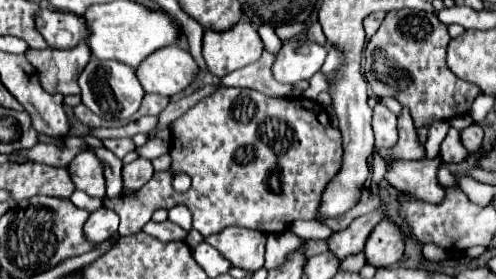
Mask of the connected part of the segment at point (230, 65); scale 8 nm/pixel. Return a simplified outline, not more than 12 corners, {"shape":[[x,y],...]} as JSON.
{"shape":[[241,19],[227,31],[203,33],[209,71],[225,77],[255,63],[263,41]]}

